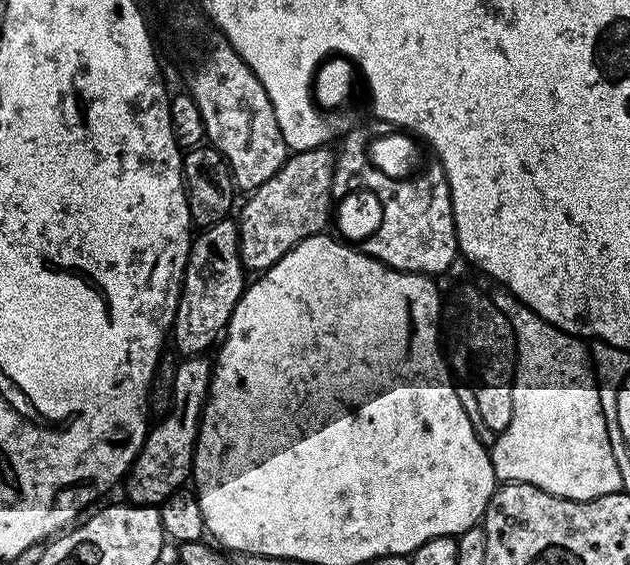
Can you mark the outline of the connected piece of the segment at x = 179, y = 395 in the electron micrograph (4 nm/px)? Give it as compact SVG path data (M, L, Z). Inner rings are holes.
M193 355L181 358L179 362L180 364L176 367L176 376L172 379L172 407L176 412L166 416L157 427L155 424L149 430L142 449L136 454L136 459L122 483L122 488L124 487L125 493L128 494L125 495L127 502L142 507L154 507L163 503L166 497L170 497L170 493L181 490L192 478L192 458L196 452L196 434L200 428L200 414L204 408L204 402L208 399L213 360L204 355Z

